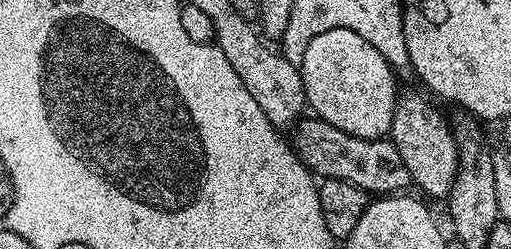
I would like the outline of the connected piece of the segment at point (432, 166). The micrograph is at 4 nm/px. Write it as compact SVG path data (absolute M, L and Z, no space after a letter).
M417 92L398 95L388 139L393 141L395 150L399 150L399 158L403 158L412 183L418 184L426 197L444 201L453 189L461 155L457 153L457 140L453 137L450 121L445 121L440 110L433 108L434 101L425 96Z

